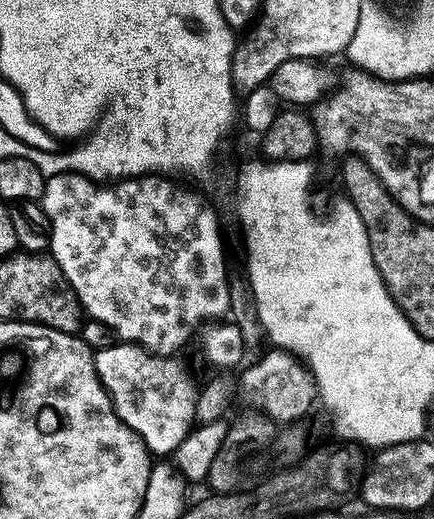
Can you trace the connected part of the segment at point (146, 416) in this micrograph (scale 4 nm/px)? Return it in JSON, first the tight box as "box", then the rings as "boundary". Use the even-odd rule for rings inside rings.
{"box":[94,342,197,456],"boundary":[[[130,342],[113,343],[109,347],[97,350],[94,355],[97,377],[113,399],[113,409],[117,417],[130,429],[140,435],[146,449],[153,455],[169,456],[182,443],[195,424],[195,399],[197,392],[193,388],[181,365],[172,357],[159,357],[148,354],[146,350]]]}

